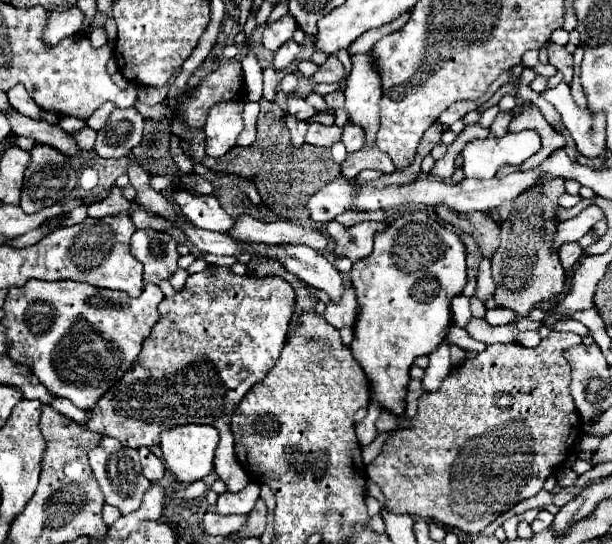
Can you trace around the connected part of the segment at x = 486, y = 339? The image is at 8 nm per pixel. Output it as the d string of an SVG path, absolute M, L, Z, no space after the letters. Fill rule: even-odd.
M470 318L466 332L484 344L496 344L496 342L516 342L516 336L526 330L538 330L542 322L532 322L528 318L520 318L514 324L506 326L490 326L486 320Z

